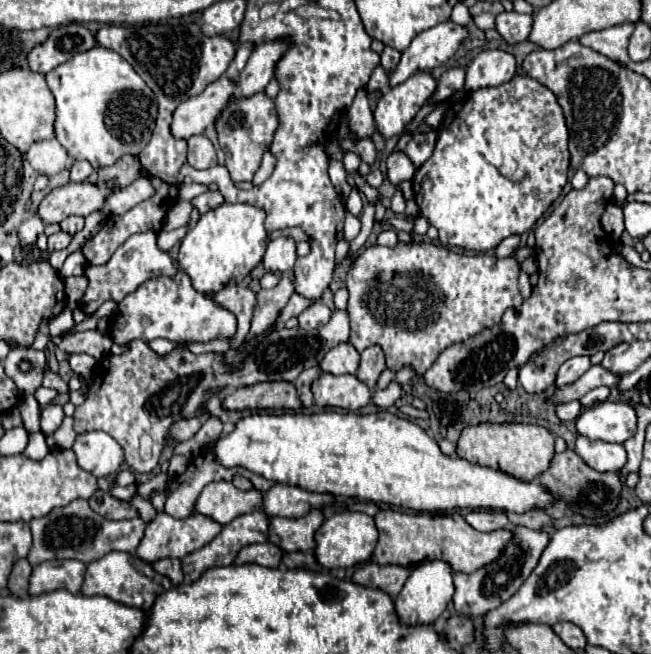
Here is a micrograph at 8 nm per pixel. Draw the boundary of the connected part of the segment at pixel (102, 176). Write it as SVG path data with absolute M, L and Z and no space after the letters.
M122 156L116 164L98 170L98 184L114 182L118 188L126 188L142 176L142 166L136 156Z

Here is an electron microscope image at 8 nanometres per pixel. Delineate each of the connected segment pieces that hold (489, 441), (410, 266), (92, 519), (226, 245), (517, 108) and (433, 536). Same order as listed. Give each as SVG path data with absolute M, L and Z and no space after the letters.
M478 424L466 426L460 434L456 454L472 464L502 470L518 480L530 482L538 478L554 458L554 436L532 424Z
M402 244L396 248L370 246L362 256L356 258L352 270L346 278L346 288L350 292L348 312L350 312L350 344L362 352L372 344L380 344L386 356L386 364L392 370L402 366L412 366L420 376L432 366L438 354L458 342L464 342L486 328L500 322L506 308L516 308L522 304L518 292L518 262L510 258L496 258L486 254L456 254L448 248L434 244Z
M76 498L68 506L56 508L44 518L36 518L30 522L34 544L28 554L28 560L32 566L38 566L40 562L46 560L58 560L58 558L76 558L82 562L94 562L102 558L108 552L122 550L122 552L134 552L144 536L146 522L142 518L132 518L132 520L106 520L100 514L96 514L88 500Z
M228 204L208 210L200 216L198 224L188 230L180 242L176 264L184 270L192 286L202 294L214 294L228 282L242 280L256 264L262 262L268 238L264 228L264 212L250 204Z
M516 74L498 88L470 92L450 104L438 128L434 154L412 178L414 200L420 214L438 230L438 240L448 248L486 252L512 234L524 234L560 196L568 180L568 128L556 96L540 82Z
M380 510L376 516L376 526L380 532L374 560L382 566L396 564L396 566L416 566L426 560L442 560L450 564L452 572L466 572L472 574L478 568L494 562L506 544L512 540L512 530L502 528L494 532L478 532L474 530L462 516L456 514L406 514L396 510Z

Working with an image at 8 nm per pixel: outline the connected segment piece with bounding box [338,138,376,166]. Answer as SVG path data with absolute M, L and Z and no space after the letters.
M370 138L360 140L356 143L349 139L338 141L345 152L354 152L358 154L366 164L370 164L370 166L374 164L374 160L376 160L376 148L374 148L374 144L372 144L372 140L370 140Z

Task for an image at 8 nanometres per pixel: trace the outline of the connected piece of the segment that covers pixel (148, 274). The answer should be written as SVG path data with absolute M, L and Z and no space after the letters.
M144 232L144 234L134 234L130 236L116 252L114 256L100 266L86 266L84 276L88 278L88 288L80 300L80 308L86 316L92 316L106 300L114 300L120 302L126 294L132 294L138 290L140 284L144 284L146 280L158 278L158 276L168 276L168 274L176 274L176 264L172 262L172 258L158 250L156 246L156 234L154 232Z

